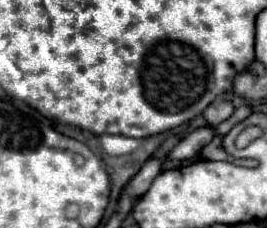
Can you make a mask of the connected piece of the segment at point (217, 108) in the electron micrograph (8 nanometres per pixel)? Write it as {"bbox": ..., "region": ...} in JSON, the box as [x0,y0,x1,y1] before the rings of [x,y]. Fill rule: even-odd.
{"bbox":[204,101,234,127],"region":[[[220,101],[220,103],[212,103],[206,111],[204,111],[204,119],[208,121],[210,127],[218,127],[222,121],[226,121],[230,115],[234,113],[234,105],[230,101]]]}

